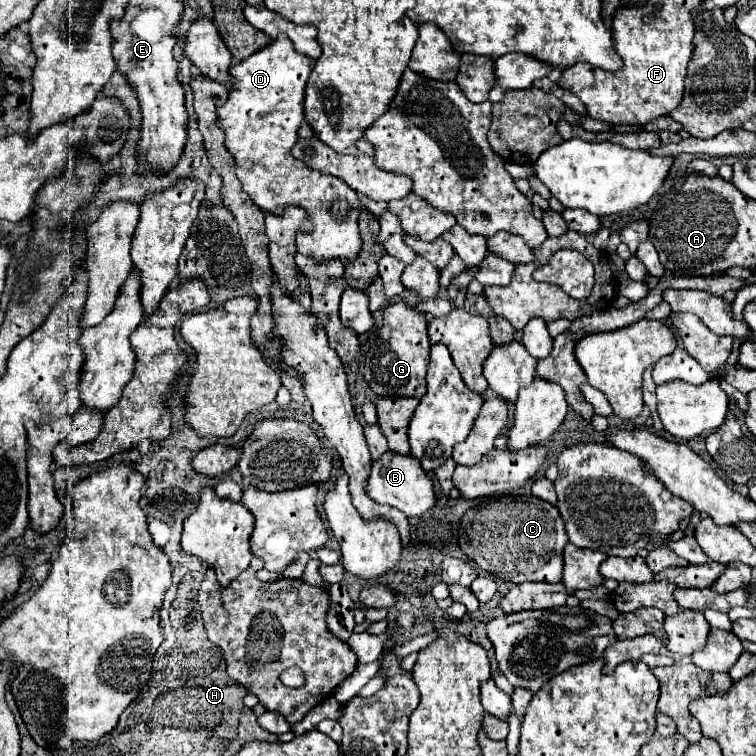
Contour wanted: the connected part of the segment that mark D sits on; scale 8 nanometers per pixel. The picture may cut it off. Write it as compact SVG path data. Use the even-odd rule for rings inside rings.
M278 36L266 48L254 52L240 64L230 68L234 88L230 90L228 102L220 106L218 126L226 132L226 146L236 160L236 174L242 182L244 192L252 198L256 206L270 214L282 214L284 206L294 204L302 206L312 220L310 234L298 234L296 248L300 254L324 260L354 260L362 250L362 238L358 232L358 216L360 216L360 200L354 190L350 190L342 180L334 176L326 176L322 172L314 172L302 164L302 160L292 156L292 148L298 142L298 128L304 120L304 88L312 72L312 60L294 50L292 40L288 36Z

